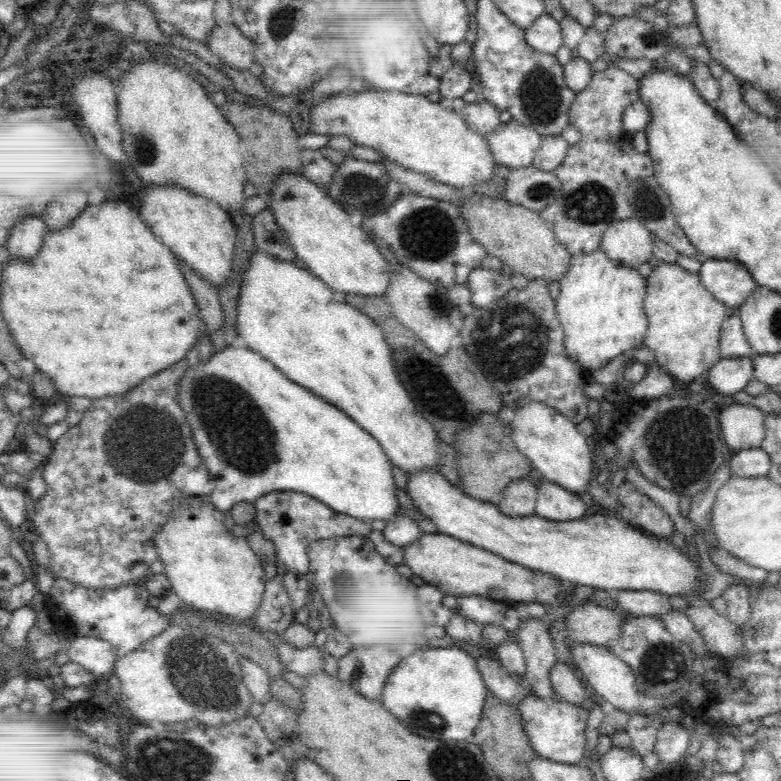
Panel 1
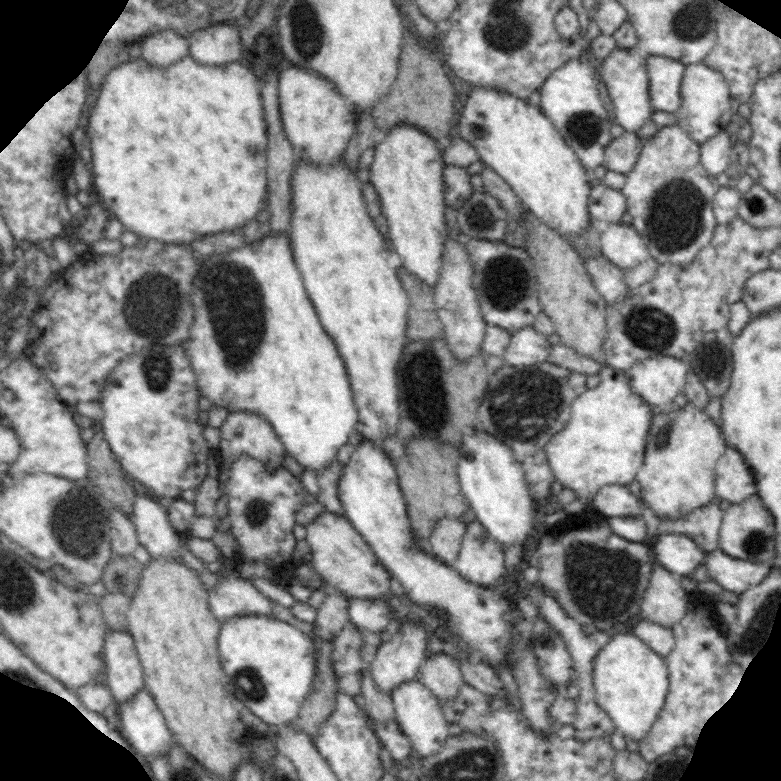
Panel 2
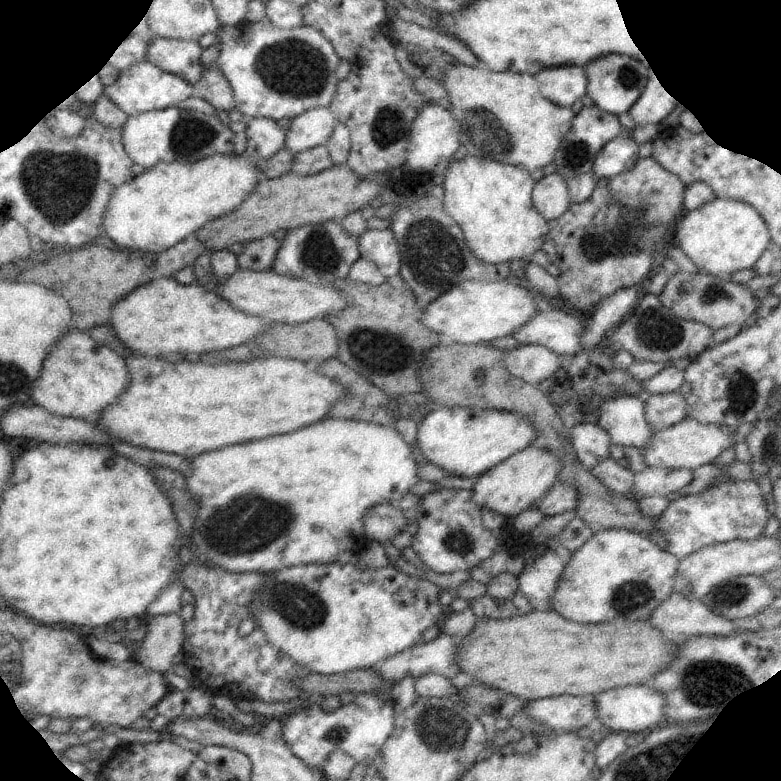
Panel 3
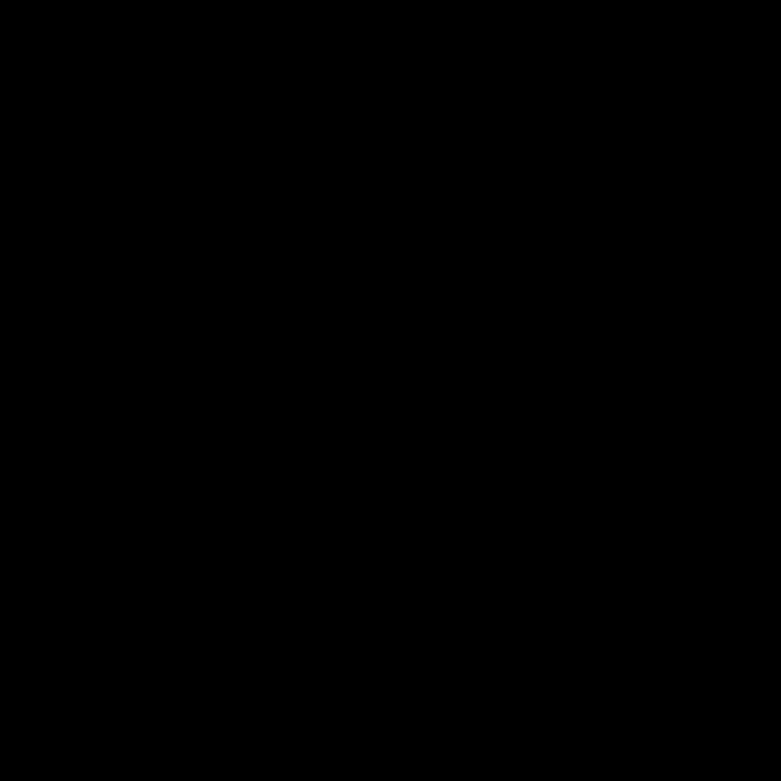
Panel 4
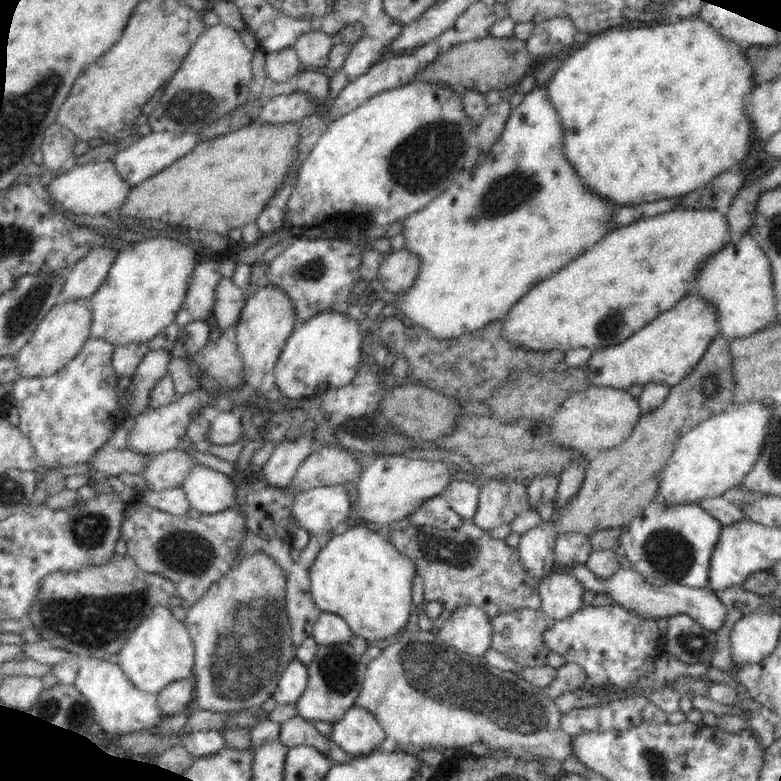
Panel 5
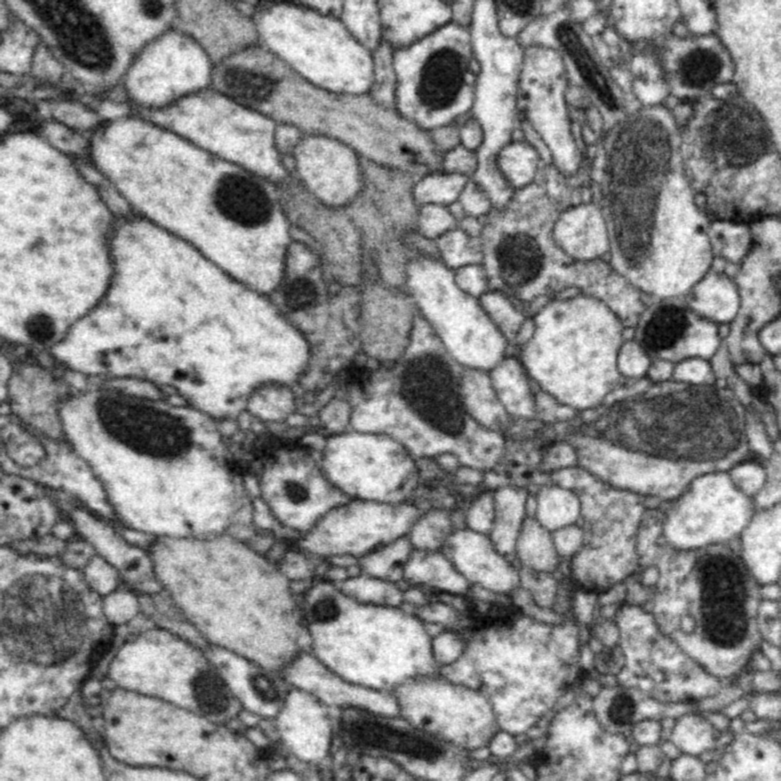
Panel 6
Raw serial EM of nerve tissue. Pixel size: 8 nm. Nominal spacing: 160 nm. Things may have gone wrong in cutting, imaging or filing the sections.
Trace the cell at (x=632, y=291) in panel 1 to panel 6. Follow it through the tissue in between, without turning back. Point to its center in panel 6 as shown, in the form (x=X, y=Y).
(x=574, y=354)

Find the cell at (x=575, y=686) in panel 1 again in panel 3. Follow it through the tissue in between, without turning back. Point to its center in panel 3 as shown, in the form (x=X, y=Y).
(x=653, y=481)

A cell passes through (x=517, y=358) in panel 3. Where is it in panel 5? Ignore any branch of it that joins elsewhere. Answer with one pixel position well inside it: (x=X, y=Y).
(x=325, y=465)

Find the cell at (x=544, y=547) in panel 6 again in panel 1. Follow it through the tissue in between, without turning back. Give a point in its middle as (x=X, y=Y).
(x=590, y=624)

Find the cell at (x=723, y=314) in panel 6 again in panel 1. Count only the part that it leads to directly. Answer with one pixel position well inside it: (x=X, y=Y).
(x=731, y=283)

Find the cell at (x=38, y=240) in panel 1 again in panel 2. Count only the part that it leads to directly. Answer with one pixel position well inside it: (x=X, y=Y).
(x=161, y=50)

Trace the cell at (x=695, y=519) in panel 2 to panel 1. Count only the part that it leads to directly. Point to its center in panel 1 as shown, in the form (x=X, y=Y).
(x=734, y=343)

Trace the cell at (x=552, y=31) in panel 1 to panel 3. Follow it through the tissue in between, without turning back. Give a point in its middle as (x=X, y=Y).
(x=232, y=6)

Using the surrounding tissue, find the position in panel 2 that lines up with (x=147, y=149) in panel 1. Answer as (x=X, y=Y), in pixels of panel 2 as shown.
(x=308, y=58)

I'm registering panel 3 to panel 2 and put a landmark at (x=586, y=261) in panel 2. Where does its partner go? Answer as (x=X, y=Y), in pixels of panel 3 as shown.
(x=313, y=169)

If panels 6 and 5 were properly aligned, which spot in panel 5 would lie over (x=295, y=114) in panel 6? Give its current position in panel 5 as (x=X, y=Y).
(x=683, y=403)

